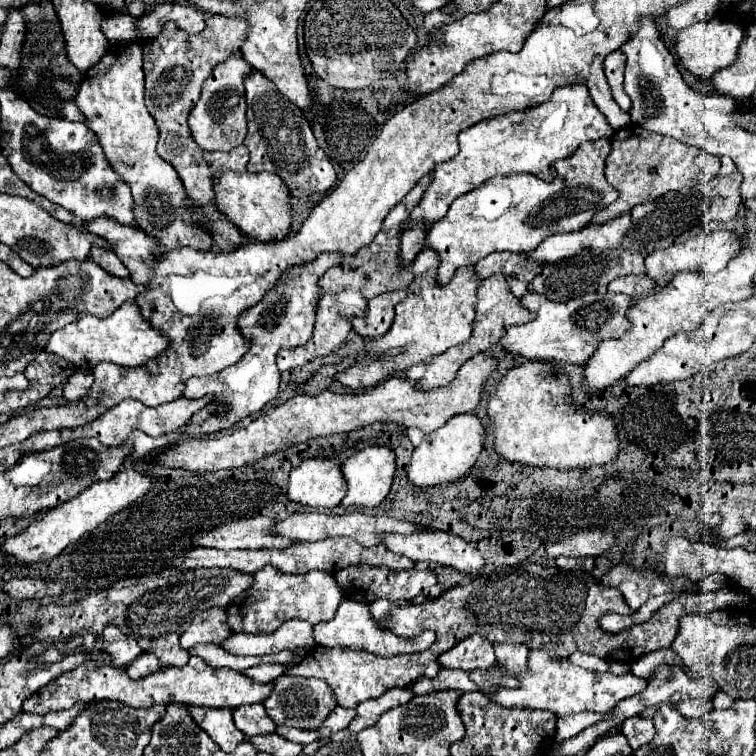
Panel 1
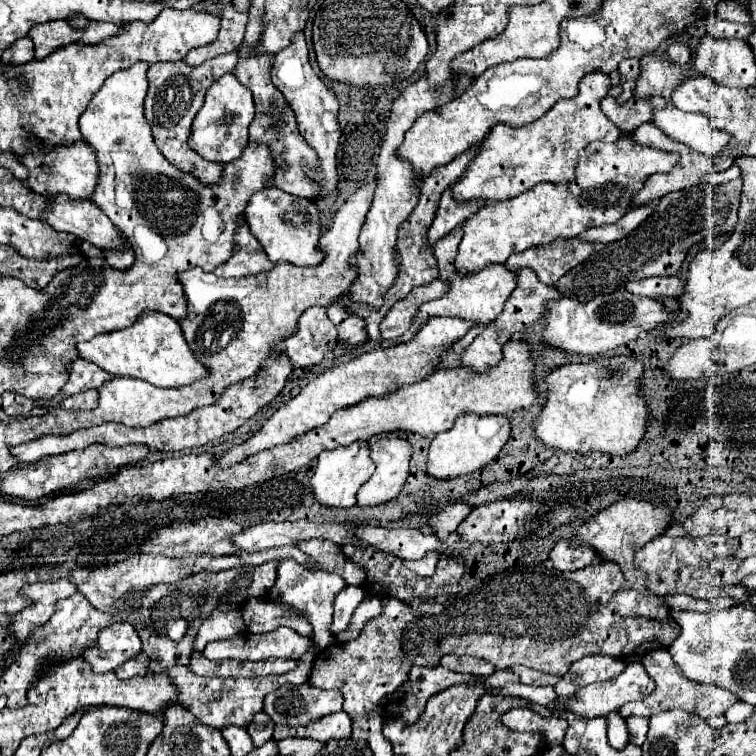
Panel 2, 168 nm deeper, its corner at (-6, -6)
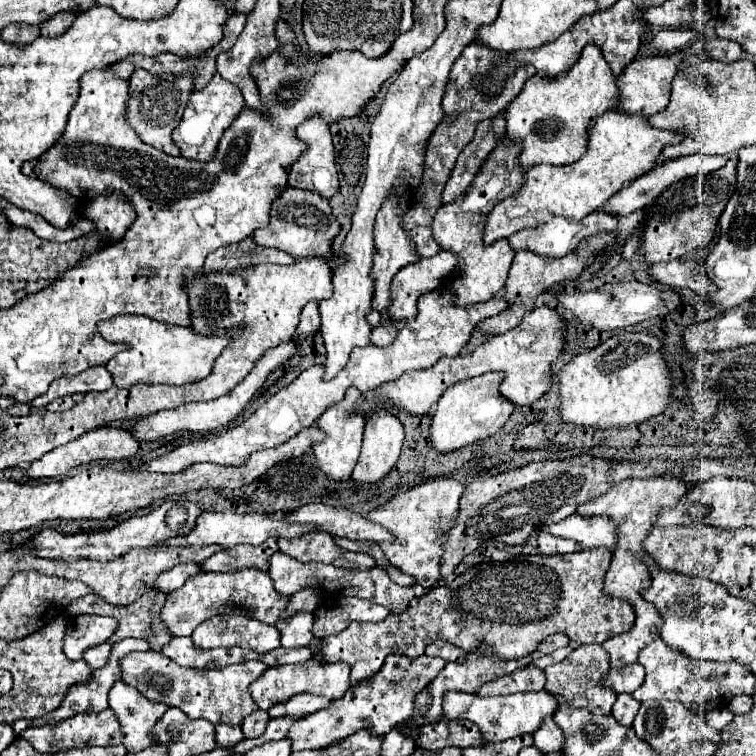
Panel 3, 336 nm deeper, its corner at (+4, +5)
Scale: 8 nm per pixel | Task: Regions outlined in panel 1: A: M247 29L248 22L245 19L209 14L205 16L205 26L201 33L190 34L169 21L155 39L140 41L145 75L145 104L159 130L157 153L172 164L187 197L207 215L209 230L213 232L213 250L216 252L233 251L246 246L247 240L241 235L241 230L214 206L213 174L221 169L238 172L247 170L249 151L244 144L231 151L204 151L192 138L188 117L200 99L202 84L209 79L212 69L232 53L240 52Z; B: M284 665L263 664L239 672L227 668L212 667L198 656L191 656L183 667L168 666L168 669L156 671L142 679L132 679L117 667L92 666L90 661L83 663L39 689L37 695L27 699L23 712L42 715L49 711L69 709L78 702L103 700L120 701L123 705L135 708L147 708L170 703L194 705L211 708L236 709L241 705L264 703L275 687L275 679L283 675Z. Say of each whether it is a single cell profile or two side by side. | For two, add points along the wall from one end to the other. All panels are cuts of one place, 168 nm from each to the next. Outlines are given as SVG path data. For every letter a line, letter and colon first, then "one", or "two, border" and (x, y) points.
A: one
B: two, border (243, 671), (251, 679), (259, 683), (274, 681)

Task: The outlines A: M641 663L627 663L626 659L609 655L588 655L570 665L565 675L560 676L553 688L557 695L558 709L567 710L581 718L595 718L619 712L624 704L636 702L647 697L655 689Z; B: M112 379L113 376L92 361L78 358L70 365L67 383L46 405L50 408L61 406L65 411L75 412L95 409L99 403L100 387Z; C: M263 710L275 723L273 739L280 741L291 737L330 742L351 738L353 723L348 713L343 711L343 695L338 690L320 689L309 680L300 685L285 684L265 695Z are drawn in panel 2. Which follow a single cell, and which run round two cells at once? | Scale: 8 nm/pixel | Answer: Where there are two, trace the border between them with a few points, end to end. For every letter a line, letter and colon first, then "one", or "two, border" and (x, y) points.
A: two, border (627, 663), (616, 676), (582, 686), (572, 698), (557, 698)
B: two, border (98, 390), (88, 389), (69, 395), (61, 405)
C: two, border (342, 710), (325, 714), (312, 722), (302, 725), (275, 724)

